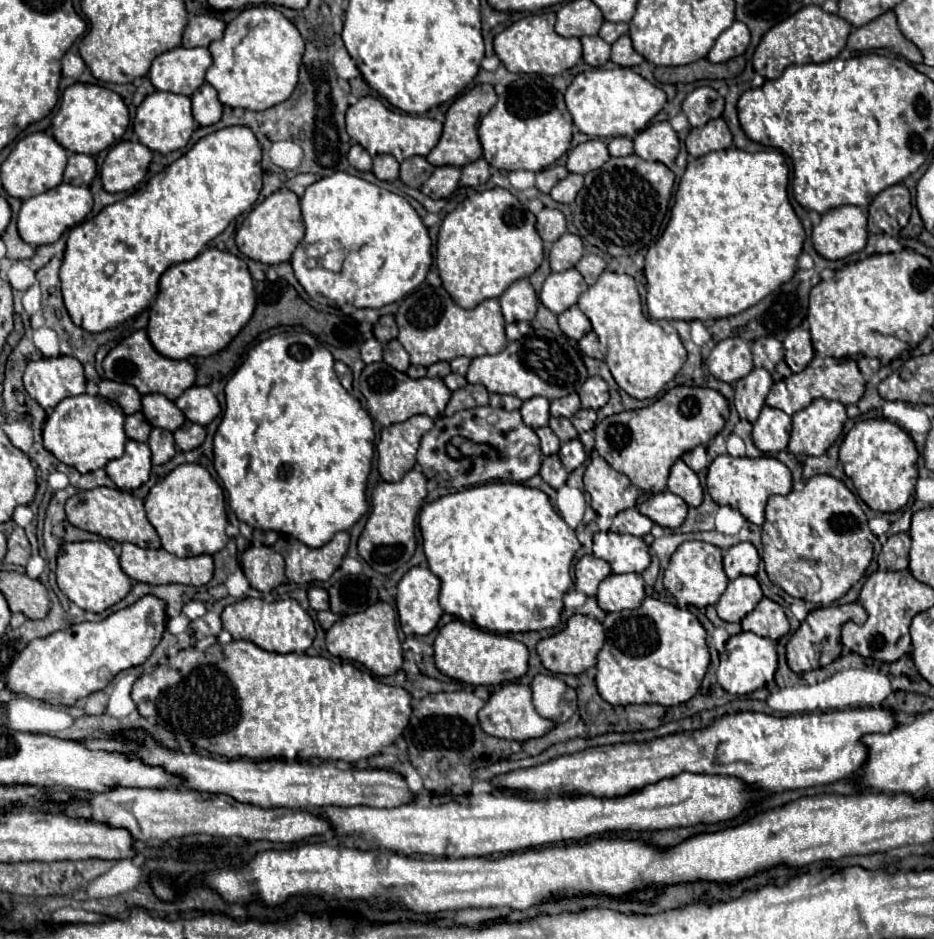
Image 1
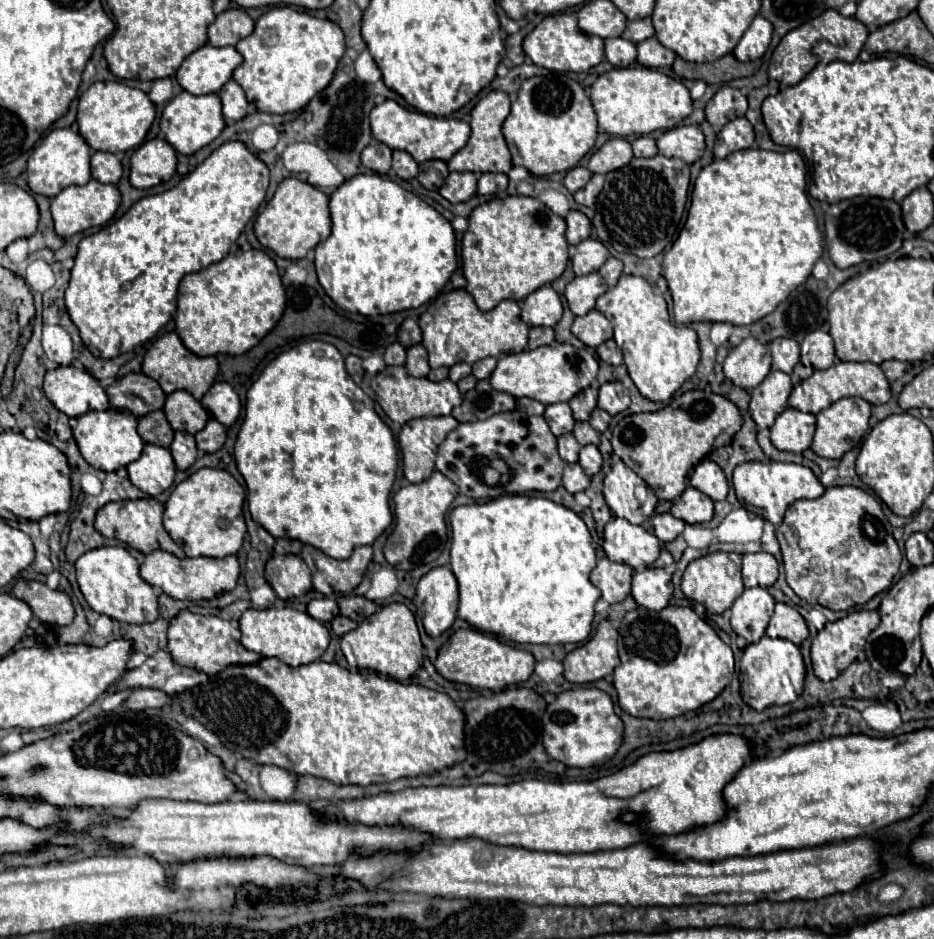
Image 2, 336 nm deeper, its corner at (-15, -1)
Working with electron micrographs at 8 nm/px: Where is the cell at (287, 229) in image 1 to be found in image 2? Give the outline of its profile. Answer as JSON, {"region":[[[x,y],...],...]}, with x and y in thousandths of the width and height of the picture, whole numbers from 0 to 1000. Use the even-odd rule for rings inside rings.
{"region":[[[308,188],[298,197],[293,210],[274,231],[272,248],[276,257],[283,263],[291,265],[298,274],[323,276],[332,265],[336,265],[343,257],[347,257],[353,250],[353,242],[355,235],[351,223],[351,208],[328,193]]]}

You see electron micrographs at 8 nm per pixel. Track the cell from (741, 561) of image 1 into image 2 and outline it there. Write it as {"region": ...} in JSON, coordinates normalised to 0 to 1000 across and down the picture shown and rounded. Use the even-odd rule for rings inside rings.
{"region":[[[801,589],[794,597],[797,625],[827,625],[833,617],[833,597],[824,589]]]}

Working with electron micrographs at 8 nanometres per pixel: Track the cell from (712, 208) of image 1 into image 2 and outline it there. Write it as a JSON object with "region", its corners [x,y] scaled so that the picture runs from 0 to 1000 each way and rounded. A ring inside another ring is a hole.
{"region":[[[797,159],[797,161],[782,163],[775,169],[764,169],[745,188],[743,203],[741,203],[741,218],[737,223],[734,237],[732,237],[726,255],[722,257],[719,265],[711,272],[711,280],[709,280],[711,297],[715,299],[715,308],[717,308],[719,318],[722,318],[722,329],[719,329],[722,342],[728,346],[743,344],[743,342],[758,342],[758,344],[777,342],[784,346],[803,346],[803,344],[816,340],[818,335],[827,333],[854,304],[859,304],[867,295],[872,280],[880,274],[880,267],[882,267],[880,261],[882,261],[882,255],[880,255],[880,248],[876,244],[874,229],[872,229],[872,225],[865,216],[865,210],[863,210],[863,176],[861,176],[861,169],[857,167],[854,161],[831,163],[831,161],[816,161],[816,159]]]}

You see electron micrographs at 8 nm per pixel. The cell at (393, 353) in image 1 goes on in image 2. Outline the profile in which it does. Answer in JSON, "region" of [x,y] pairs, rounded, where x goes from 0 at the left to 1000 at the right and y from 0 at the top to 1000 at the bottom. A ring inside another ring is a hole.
{"region":[[[443,367],[437,372],[437,384],[435,384],[435,395],[441,401],[456,401],[460,397],[460,389],[458,389],[458,376],[452,367]]]}

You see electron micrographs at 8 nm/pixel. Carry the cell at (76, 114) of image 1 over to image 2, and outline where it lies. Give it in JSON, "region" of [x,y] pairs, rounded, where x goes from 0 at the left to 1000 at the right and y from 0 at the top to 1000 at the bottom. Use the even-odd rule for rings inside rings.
{"region":[[[103,86],[96,95],[86,103],[84,110],[84,133],[86,144],[101,161],[137,161],[152,154],[161,133],[167,127],[167,114],[158,105],[158,101],[150,95],[137,93],[126,86]]]}

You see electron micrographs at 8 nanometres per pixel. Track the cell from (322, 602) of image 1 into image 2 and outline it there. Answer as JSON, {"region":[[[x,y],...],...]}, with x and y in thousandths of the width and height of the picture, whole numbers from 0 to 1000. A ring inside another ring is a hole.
{"region":[[[347,636],[347,638],[336,638],[336,640],[330,642],[330,655],[336,657],[336,659],[340,659],[340,661],[351,663],[351,661],[355,661],[362,653],[364,653],[364,651],[362,651],[362,644],[360,644],[358,638]]]}

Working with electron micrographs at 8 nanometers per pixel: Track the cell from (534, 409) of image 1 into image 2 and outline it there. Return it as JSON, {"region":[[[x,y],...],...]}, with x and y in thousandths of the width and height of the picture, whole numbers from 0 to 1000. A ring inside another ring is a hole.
{"region":[[[591,429],[585,433],[582,446],[589,453],[589,459],[600,465],[604,461],[610,461],[615,455],[615,444],[612,444],[612,436],[608,429]]]}

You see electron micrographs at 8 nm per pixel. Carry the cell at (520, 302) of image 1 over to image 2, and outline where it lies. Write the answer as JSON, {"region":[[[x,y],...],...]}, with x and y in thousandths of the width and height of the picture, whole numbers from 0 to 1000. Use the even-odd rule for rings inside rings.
{"region":[[[582,304],[559,318],[557,329],[565,348],[593,348],[602,338],[602,321],[589,304]]]}

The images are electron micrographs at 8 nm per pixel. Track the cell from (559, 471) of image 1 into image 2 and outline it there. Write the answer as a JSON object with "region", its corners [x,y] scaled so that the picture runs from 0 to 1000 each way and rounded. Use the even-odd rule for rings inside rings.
{"region":[[[612,493],[612,495],[606,495],[606,499],[604,499],[602,517],[606,519],[608,525],[627,523],[630,517],[632,517],[632,508],[623,502],[623,497],[619,493]]]}

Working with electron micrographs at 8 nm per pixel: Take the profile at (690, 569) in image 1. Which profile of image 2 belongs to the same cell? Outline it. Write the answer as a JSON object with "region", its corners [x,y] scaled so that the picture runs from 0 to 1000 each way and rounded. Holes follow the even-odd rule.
{"region":[[[769,587],[769,589],[754,591],[734,604],[732,614],[730,614],[730,629],[737,638],[752,642],[758,653],[773,655],[777,649],[784,646],[788,636],[797,629],[794,614],[792,614],[792,602],[794,602],[794,591],[788,591],[788,589]]]}

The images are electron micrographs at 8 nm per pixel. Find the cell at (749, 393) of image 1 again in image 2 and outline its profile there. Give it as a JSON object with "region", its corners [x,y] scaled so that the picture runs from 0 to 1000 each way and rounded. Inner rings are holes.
{"region":[[[824,395],[822,401],[805,414],[803,442],[814,457],[827,455],[831,444],[844,433],[844,421],[848,416],[848,406],[837,395]]]}

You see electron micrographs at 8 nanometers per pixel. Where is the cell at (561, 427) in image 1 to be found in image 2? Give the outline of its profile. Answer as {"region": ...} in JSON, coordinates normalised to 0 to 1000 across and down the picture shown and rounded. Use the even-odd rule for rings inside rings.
{"region":[[[619,448],[617,455],[615,455],[615,465],[621,474],[642,474],[642,463],[638,457],[634,457],[632,450],[625,450],[625,448]]]}

